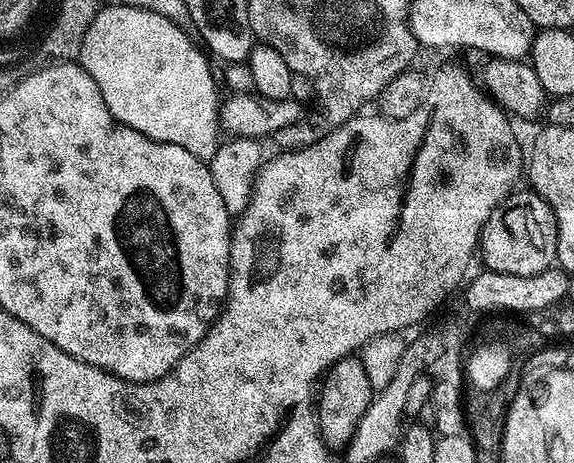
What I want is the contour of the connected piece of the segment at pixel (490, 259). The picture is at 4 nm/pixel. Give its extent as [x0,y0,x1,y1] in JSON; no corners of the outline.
[480,190,558,277]

